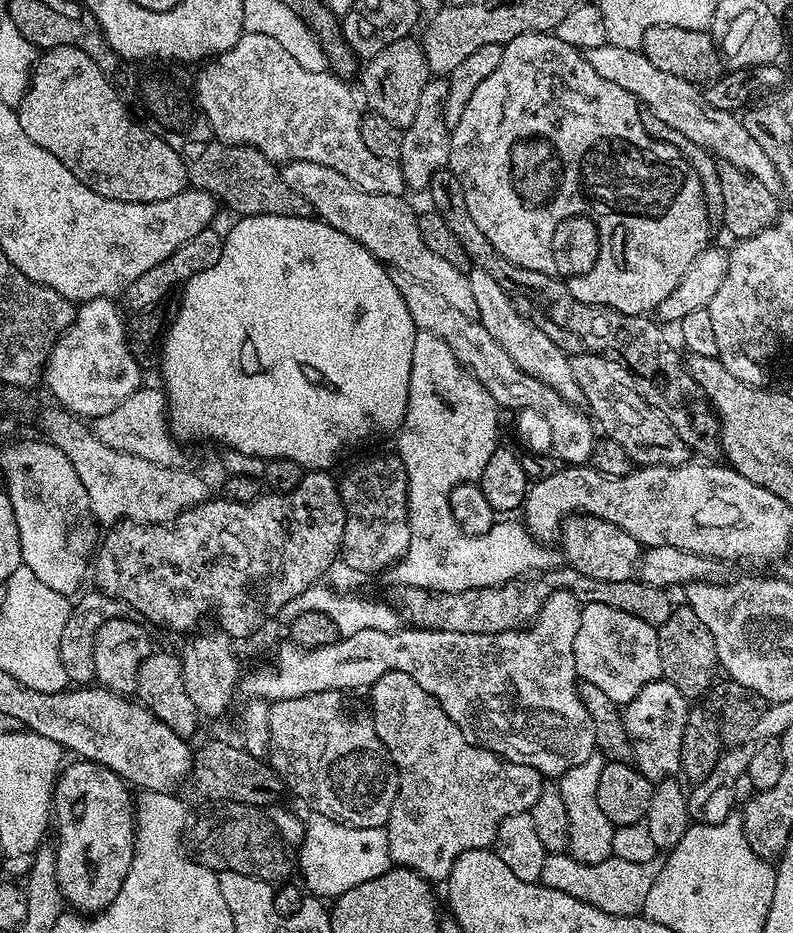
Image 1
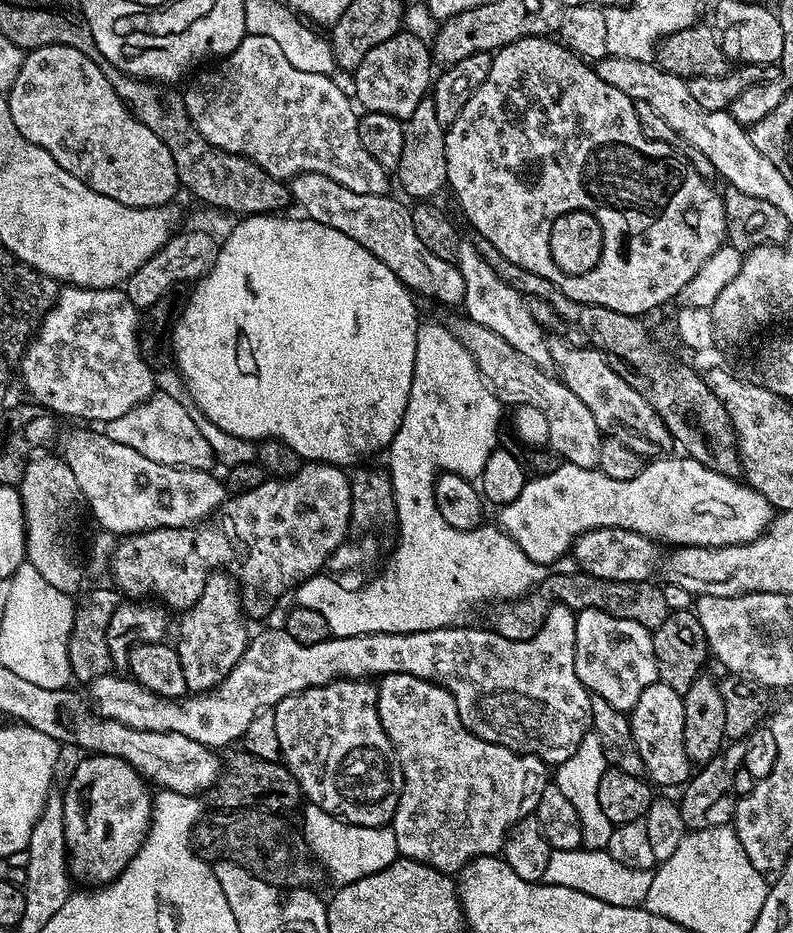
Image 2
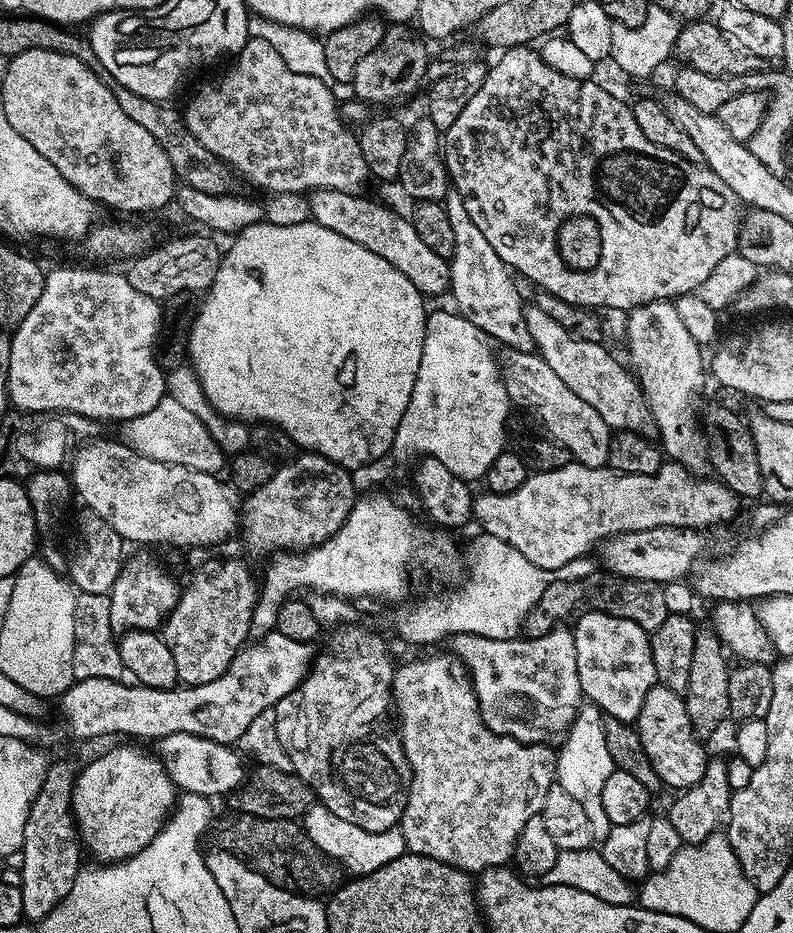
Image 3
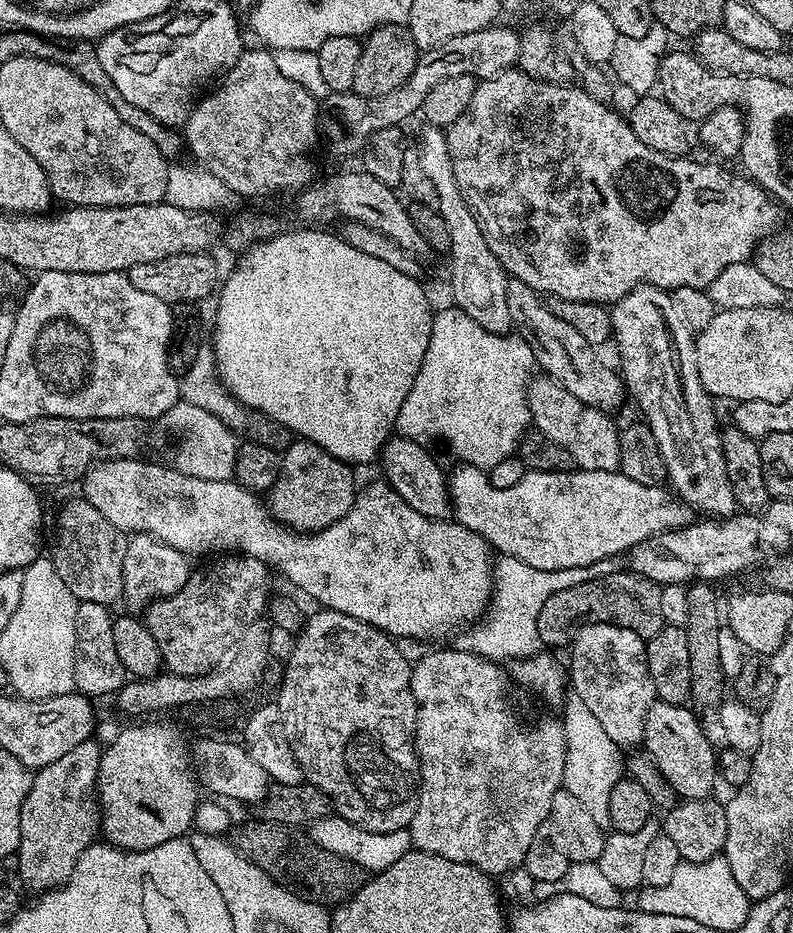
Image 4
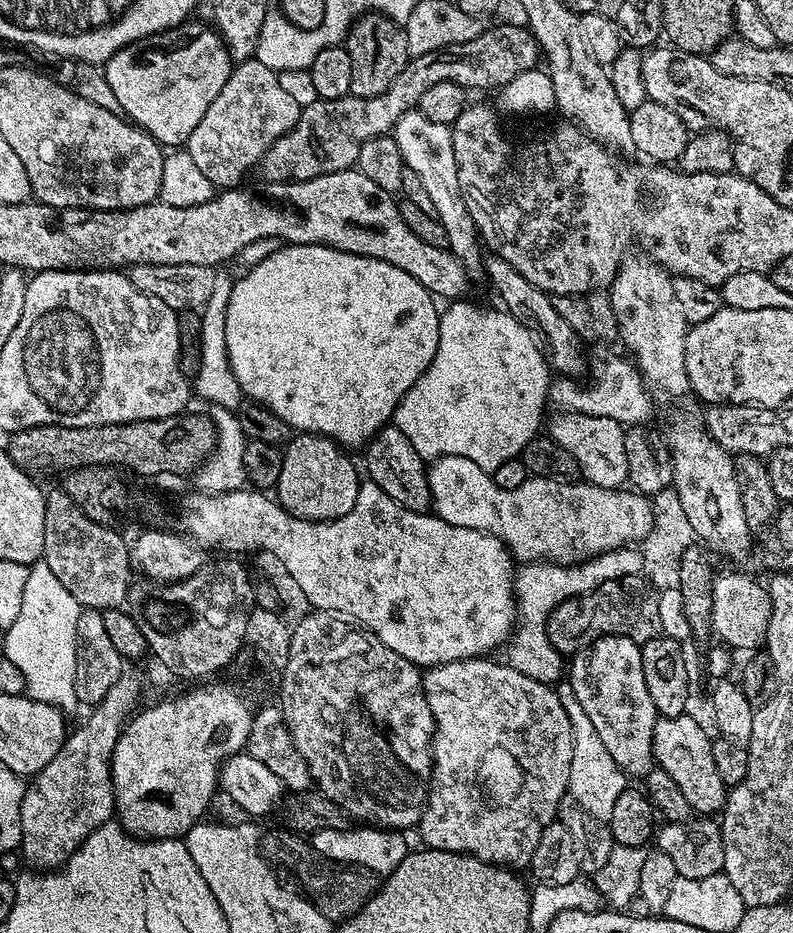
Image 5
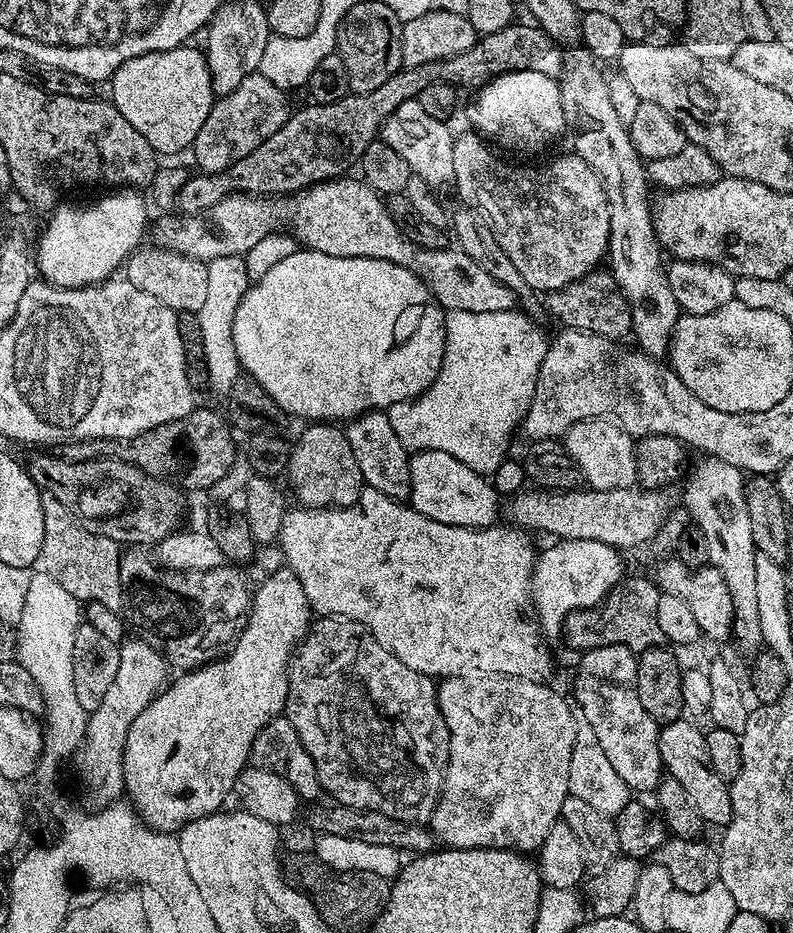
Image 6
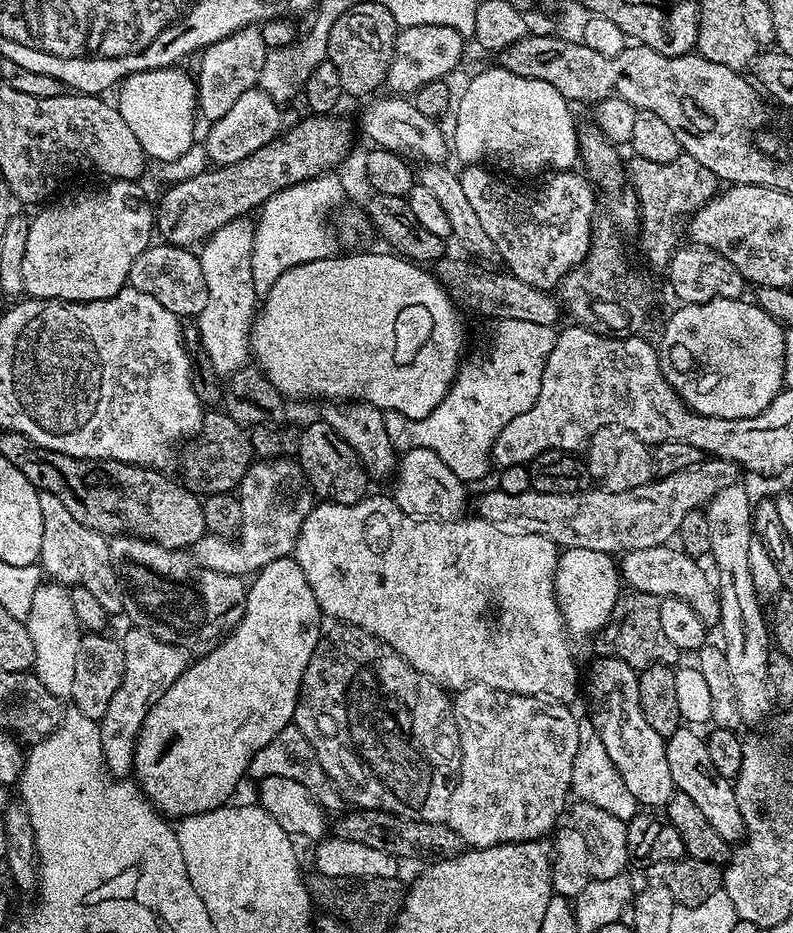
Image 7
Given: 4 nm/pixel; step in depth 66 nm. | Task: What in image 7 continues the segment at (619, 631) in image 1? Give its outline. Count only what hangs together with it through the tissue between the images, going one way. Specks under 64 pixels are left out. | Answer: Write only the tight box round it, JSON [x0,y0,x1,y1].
[582,655,674,809]

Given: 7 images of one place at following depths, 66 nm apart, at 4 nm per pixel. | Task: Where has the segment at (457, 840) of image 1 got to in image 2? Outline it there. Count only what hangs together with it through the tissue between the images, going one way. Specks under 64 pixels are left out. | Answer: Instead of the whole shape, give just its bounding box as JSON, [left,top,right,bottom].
[376,672,550,874]

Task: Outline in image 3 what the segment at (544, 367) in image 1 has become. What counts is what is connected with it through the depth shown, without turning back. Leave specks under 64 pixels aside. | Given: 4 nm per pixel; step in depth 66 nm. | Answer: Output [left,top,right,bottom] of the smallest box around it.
[443,190,533,352]

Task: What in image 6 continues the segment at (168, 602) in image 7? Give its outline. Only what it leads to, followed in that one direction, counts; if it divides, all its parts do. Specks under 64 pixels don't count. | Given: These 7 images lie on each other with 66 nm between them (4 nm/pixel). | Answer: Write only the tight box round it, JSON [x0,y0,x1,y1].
[120,550,250,670]

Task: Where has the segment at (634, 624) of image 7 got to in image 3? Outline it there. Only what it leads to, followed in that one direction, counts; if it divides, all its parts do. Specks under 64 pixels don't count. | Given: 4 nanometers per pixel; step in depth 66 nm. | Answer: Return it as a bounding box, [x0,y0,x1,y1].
[522,570,670,638]

